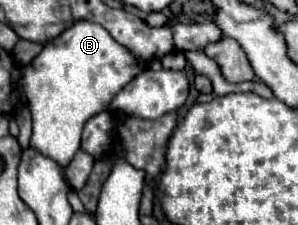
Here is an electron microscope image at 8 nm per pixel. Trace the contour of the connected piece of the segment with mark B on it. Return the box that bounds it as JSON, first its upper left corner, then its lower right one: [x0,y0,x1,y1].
[19,20,145,166]

